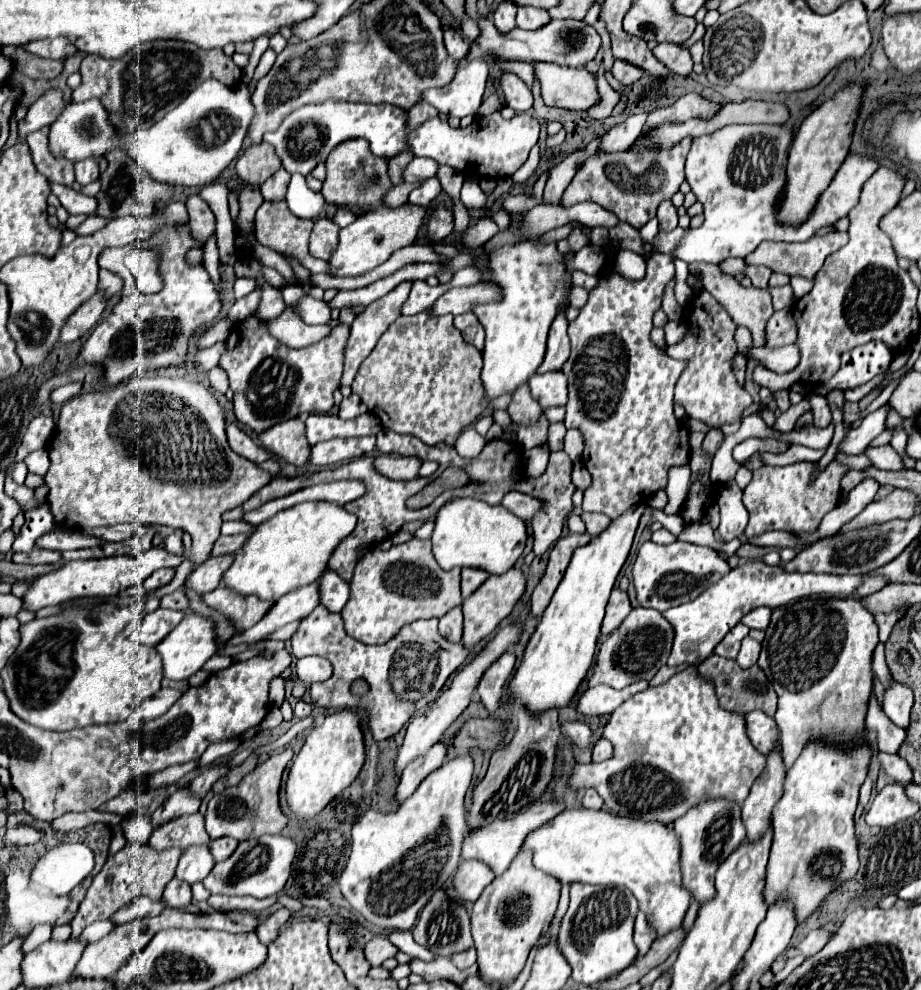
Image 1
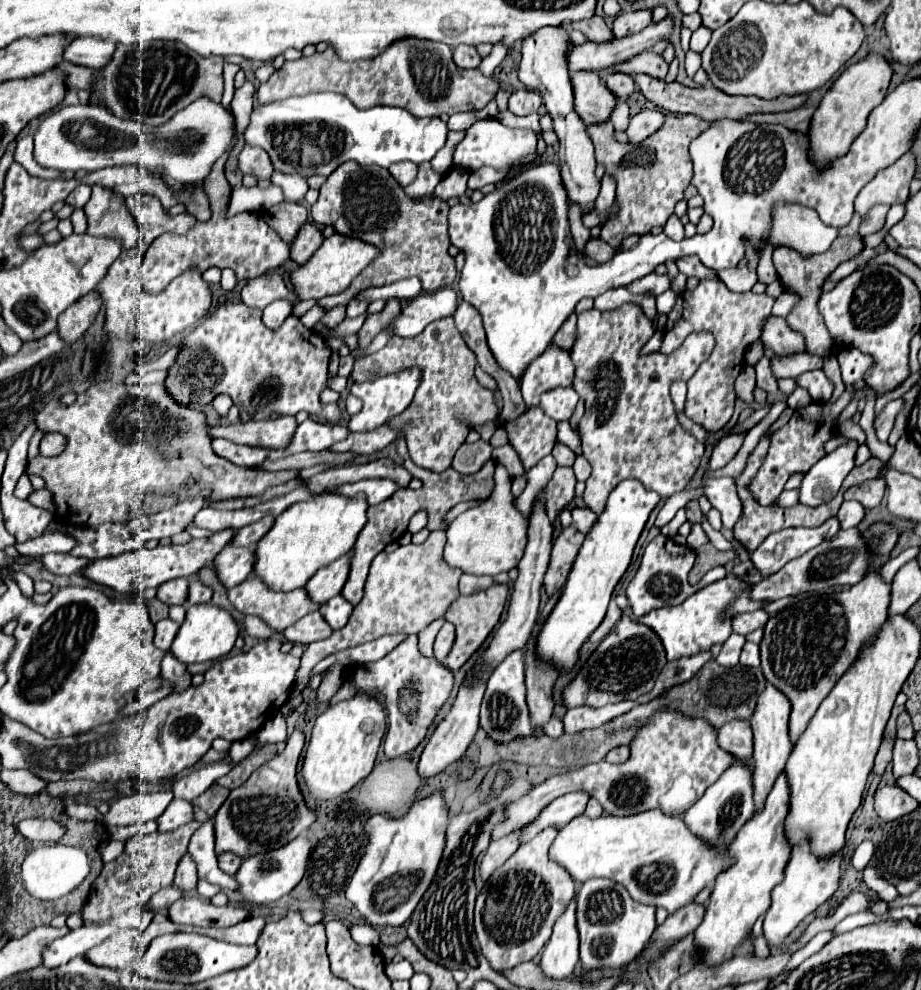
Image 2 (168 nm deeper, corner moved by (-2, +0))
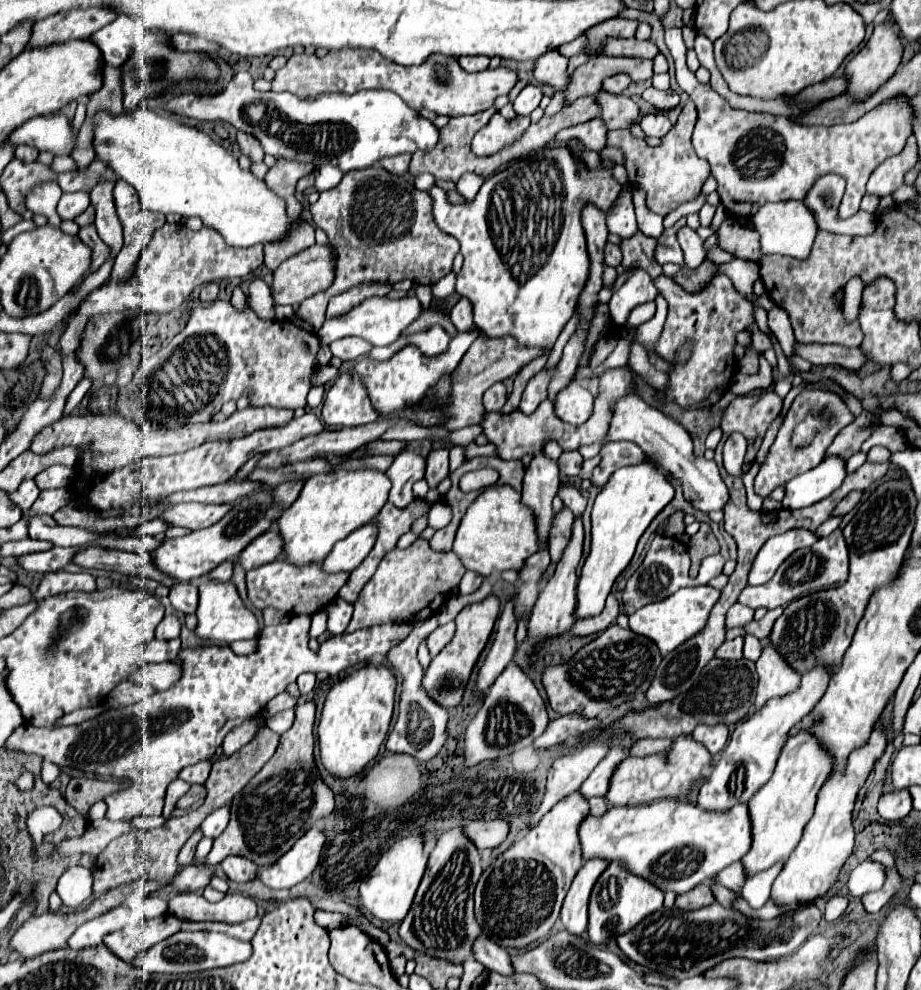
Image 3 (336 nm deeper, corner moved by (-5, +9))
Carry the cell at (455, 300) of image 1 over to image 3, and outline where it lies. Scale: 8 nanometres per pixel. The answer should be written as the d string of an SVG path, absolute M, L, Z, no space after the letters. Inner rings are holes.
M409 295L405 299L371 297L371 299L365 299L361 305L353 307L351 311L347 311L347 313L333 317L333 319L327 319L323 329L321 329L321 343L329 345L337 339L353 335L353 337L361 337L361 339L369 341L371 345L385 347L385 345L393 343L401 335L401 331L419 317L419 313L421 313L421 303L415 295Z

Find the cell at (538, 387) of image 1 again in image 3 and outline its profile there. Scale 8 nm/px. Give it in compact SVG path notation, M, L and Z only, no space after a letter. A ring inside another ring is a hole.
M571 383L557 395L555 403L555 415L571 425L581 425L589 419L589 413L593 413L593 401L595 397L581 385Z

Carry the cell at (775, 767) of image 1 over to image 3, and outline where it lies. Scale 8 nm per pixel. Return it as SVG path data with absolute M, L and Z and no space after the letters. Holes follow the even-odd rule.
M765 643L763 653L757 659L757 675L757 707L765 705L771 697L783 697L799 687L799 673L793 671L793 667L787 667L785 659L781 659L781 653L777 647L771 647L771 643Z

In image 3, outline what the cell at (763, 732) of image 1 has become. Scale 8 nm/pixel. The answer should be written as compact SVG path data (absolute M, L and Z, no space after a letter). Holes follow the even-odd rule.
M719 723L715 727L707 727L707 725L699 725L693 729L691 737L695 741L699 741L711 755L723 751L725 743L727 743L727 735L729 735L729 727Z

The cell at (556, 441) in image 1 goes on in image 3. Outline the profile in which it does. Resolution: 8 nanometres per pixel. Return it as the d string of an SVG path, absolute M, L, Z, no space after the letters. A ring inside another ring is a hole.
M569 451L559 457L559 469L567 477L581 475L581 465L583 465L583 457L579 455L579 451Z

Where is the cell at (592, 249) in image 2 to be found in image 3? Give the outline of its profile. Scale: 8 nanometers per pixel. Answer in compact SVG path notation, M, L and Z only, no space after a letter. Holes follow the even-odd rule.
M607 243L607 247L605 247L605 259L609 261L607 265L617 267L621 263L621 249L617 245L613 245L613 243Z

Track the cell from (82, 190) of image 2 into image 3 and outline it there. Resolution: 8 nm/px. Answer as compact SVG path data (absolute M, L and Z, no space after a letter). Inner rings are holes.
M85 191L63 193L63 197L59 199L59 205L57 205L57 213L59 213L61 221L67 221L67 219L75 219L77 215L81 215L87 207L89 207L89 193L85 193Z

